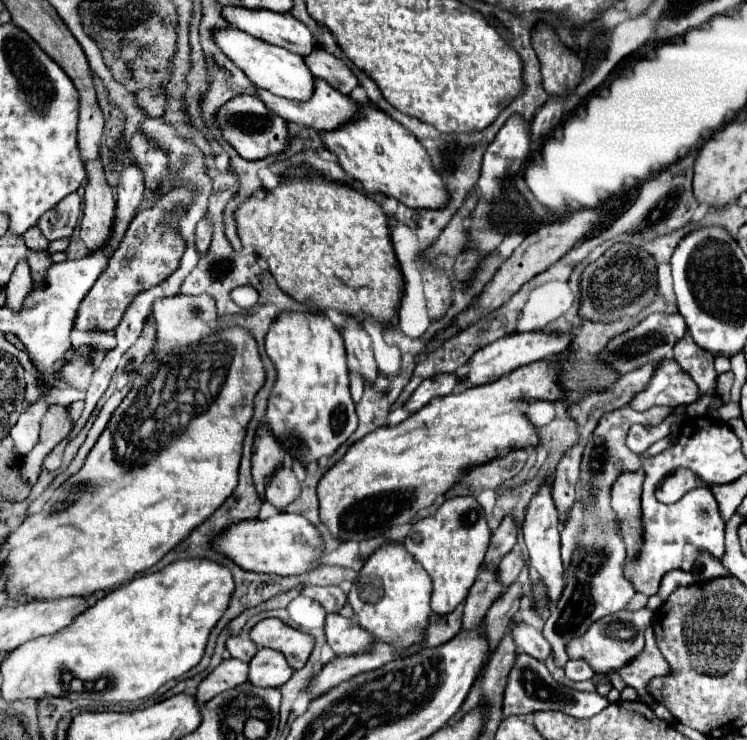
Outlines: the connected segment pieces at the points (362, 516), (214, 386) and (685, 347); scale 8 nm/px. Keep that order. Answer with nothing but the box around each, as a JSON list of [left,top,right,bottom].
[[317,361,561,541],[1,327,265,599],[673,333,717,395]]

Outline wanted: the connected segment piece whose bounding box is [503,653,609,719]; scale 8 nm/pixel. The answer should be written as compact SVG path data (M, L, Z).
M517 653L515 663L509 671L507 677L507 689L505 689L505 701L503 701L503 717L509 715L525 715L531 711L563 711L573 717L593 717L601 713L609 701L601 697L599 693L585 693L585 691L575 691L571 687L559 685L547 671L545 663L527 655L527 653Z

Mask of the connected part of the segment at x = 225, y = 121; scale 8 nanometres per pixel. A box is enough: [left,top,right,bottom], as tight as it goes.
[215,95,291,159]

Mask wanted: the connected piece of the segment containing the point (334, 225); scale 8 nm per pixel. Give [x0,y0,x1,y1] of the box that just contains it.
[233,163,403,325]

